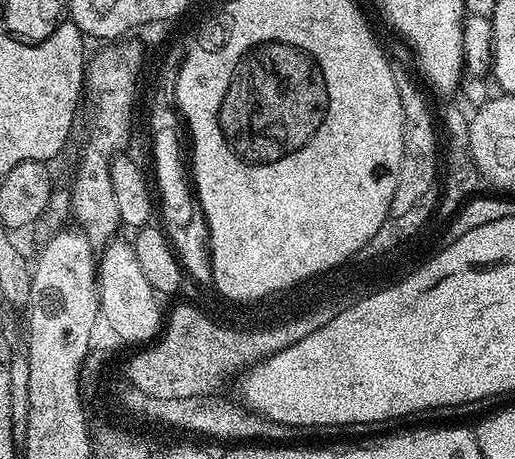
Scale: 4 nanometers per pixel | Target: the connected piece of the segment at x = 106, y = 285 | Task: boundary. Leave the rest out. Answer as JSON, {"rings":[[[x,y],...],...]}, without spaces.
{"rings":[[[114,238],[104,245],[99,252],[99,261],[96,263],[97,269],[97,303],[99,313],[108,319],[112,329],[119,334],[122,345],[137,344],[136,346],[145,346],[158,339],[159,333],[163,328],[163,312],[161,316],[161,304],[159,294],[147,282],[143,275],[142,268],[139,267],[139,258],[135,258],[135,250],[128,239],[120,240]]]}

